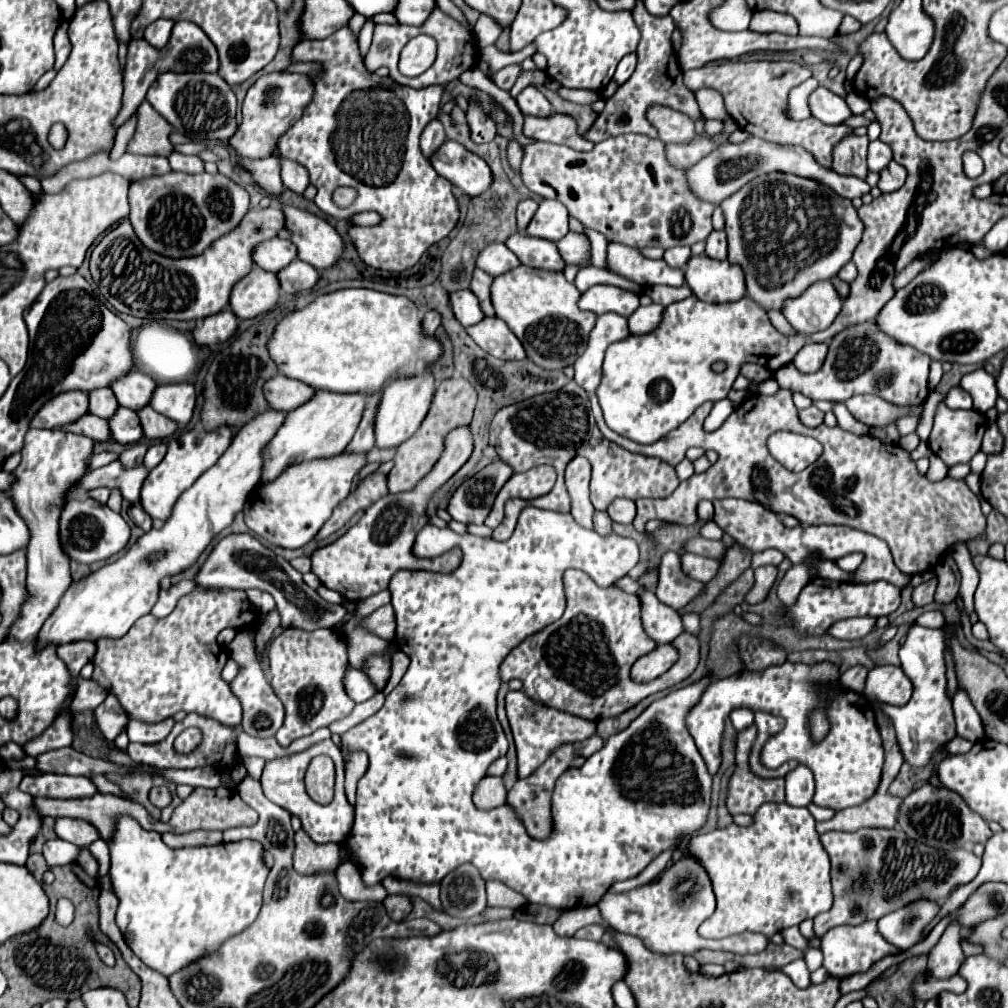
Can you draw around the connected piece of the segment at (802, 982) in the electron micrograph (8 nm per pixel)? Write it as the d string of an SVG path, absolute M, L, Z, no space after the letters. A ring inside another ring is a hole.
M799 959L799 961L793 961L789 963L785 969L783 969L791 979L793 983L799 987L799 989L807 989L811 985L811 979L809 979L809 970L805 964L804 959Z

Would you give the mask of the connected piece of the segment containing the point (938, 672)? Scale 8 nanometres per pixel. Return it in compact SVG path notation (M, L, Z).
M915 625L907 635L905 645L901 647L901 665L915 685L911 701L903 707L887 705L881 701L873 703L875 709L881 709L893 719L893 725L897 721L897 731L895 731L897 743L905 763L909 763L911 767L925 767L933 757L933 753L937 751L937 747L941 747L941 743L947 743L955 737L955 717L953 717L951 697L947 695L943 651L945 651L943 629L927 629Z

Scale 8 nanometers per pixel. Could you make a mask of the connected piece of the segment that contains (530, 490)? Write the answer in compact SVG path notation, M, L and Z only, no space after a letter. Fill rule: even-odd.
M539 465L523 473L513 473L495 497L493 509L485 521L487 527L495 529L503 521L503 505L507 499L533 499L551 491L555 483L555 469L551 465Z

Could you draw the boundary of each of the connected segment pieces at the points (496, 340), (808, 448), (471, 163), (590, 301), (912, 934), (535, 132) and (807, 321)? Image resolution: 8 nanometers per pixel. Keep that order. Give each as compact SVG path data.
M485 317L481 323L467 329L471 339L487 353L499 359L525 359L523 345L507 327L505 321L497 317Z
M781 431L773 433L767 439L767 447L773 453L773 457L791 471L805 469L823 451L821 445L811 437L803 437L795 433L781 433Z
M445 141L439 153L431 157L431 165L441 177L459 187L471 199L491 187L491 167L457 141Z
M593 285L581 295L579 307L597 315L613 311L623 317L629 317L639 307L639 297L615 285Z
M919 899L913 901L877 921L879 933L885 941L893 943L899 949L909 949L925 941L925 927L939 915L939 901Z
M551 113L551 117L525 115L523 133L539 141L567 145L575 151L591 151L595 147L577 131L577 121L565 113Z
M817 281L801 297L791 299L783 315L799 333L817 333L827 329L841 311L841 297L831 281Z

